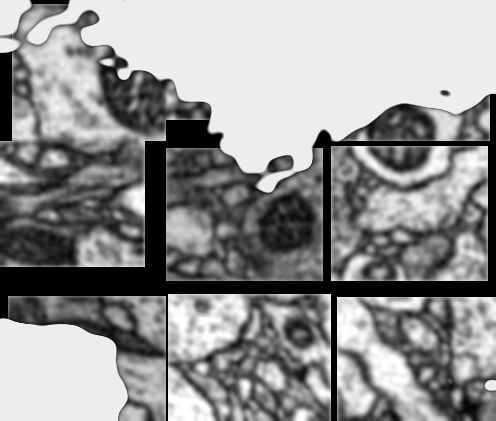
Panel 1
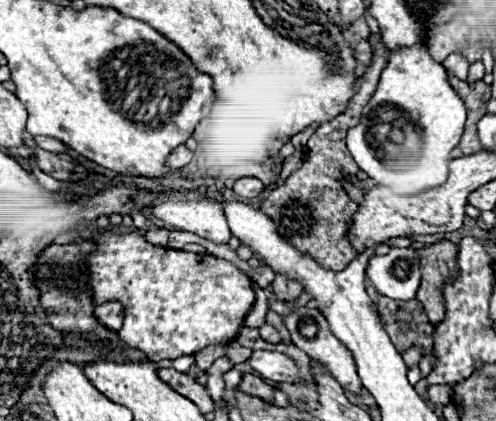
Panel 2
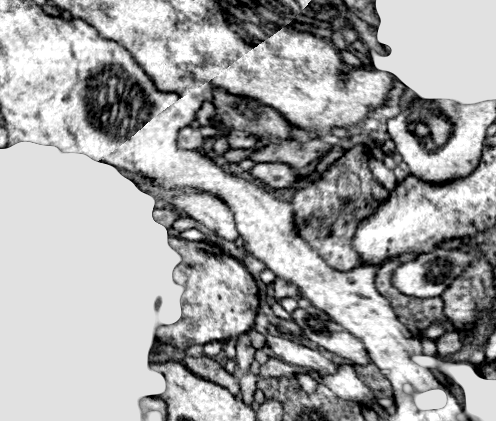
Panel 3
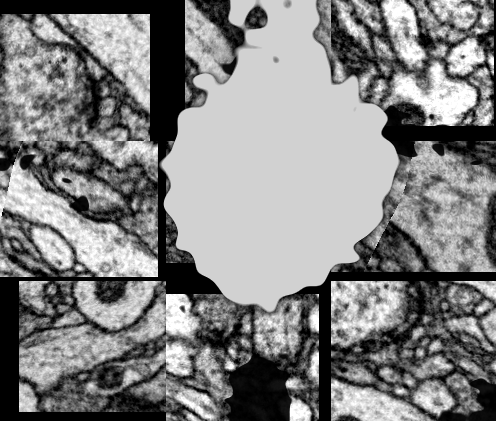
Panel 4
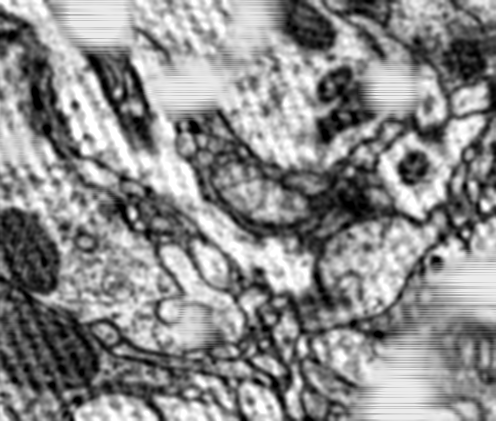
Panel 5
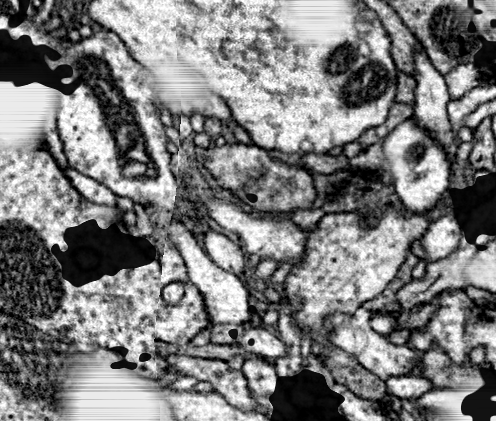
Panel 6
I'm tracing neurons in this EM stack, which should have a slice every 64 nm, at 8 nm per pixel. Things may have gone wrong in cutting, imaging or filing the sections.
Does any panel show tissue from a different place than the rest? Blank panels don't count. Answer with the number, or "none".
none

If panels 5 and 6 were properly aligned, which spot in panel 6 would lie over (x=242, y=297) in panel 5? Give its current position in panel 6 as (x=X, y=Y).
(x=245, y=274)

